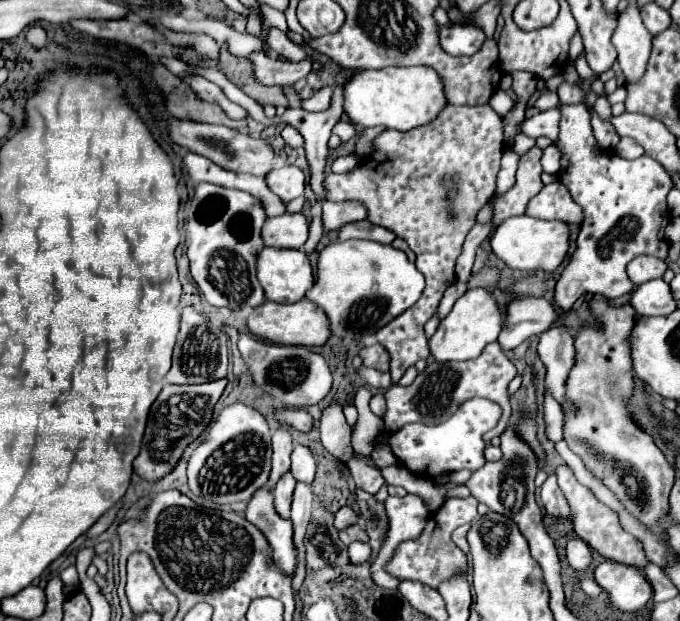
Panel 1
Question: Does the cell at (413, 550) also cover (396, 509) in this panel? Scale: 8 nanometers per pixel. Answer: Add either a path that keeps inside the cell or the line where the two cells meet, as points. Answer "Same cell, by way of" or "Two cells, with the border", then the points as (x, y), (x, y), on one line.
Two cells, with the border (402, 580), (396, 575), (389, 573), (387, 565), (390, 564), (401, 543), (418, 539), (423, 534), (423, 530), (428, 524), (431, 515)

